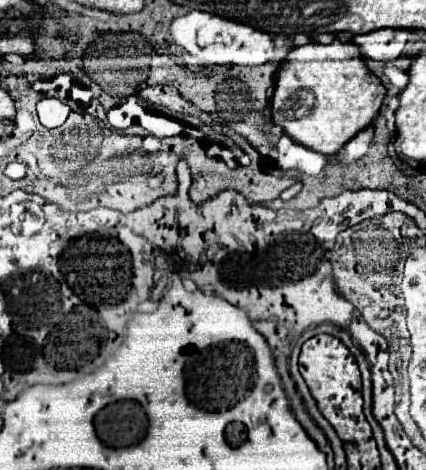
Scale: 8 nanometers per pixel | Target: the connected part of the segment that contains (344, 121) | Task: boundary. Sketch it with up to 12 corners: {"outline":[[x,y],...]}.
{"outline":[[352,42],[292,48],[272,120],[338,154],[386,88]]}

